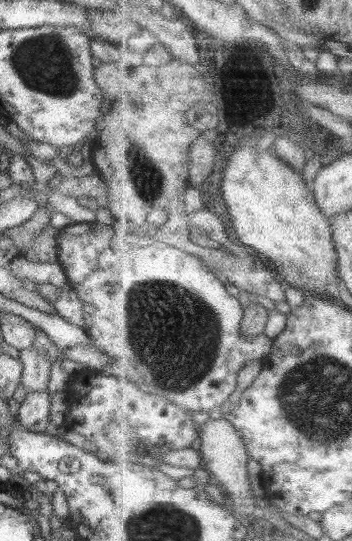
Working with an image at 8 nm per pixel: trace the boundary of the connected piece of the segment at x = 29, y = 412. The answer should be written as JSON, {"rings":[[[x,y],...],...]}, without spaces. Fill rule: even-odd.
{"rings":[[[49,391],[28,393],[16,415],[18,421],[29,431],[46,433],[50,418]]]}

